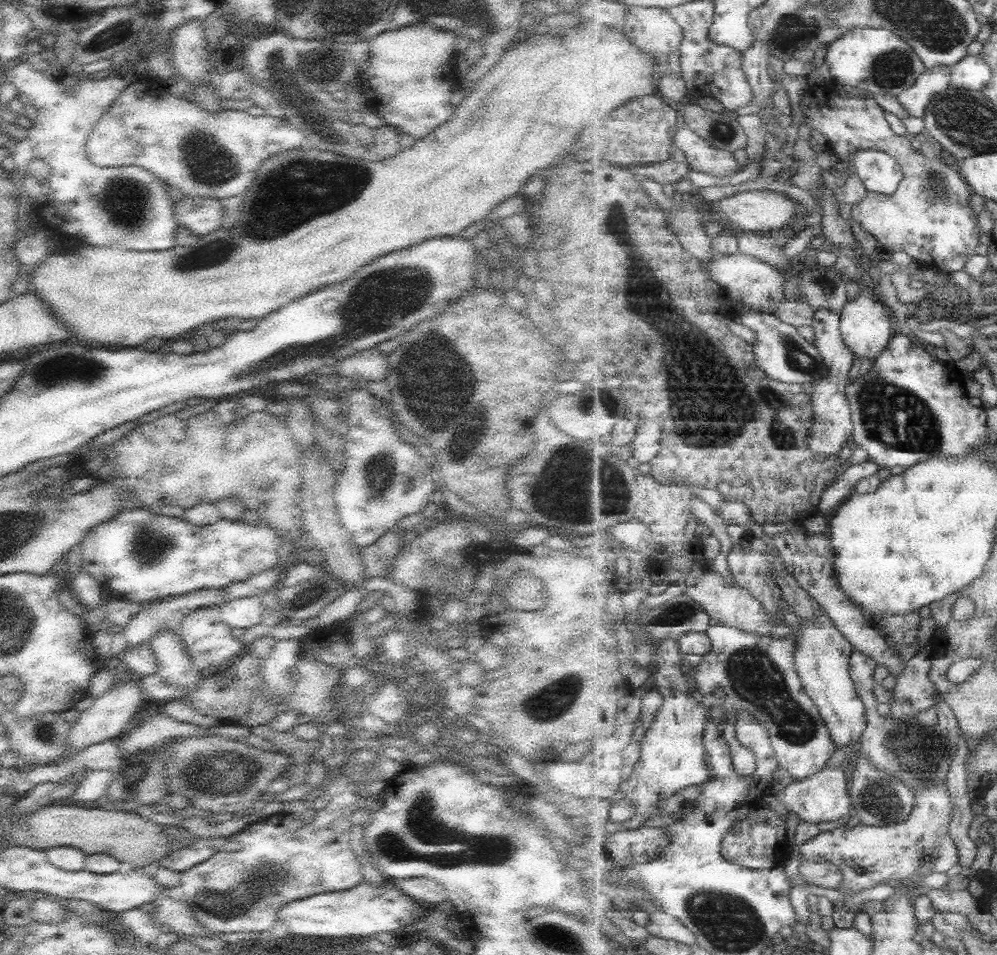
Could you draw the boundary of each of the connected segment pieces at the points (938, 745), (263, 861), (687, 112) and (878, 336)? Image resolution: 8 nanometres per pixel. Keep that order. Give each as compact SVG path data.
M854 648L851 663L852 679L856 681L856 689L860 693L861 700L864 701L868 717L868 726L865 727L864 735L860 740L859 757L867 757L877 770L883 770L885 774L905 782L914 791L931 784L937 786L946 784L951 762L957 754L962 737L954 710L941 699L934 706L938 714L938 723L933 728L921 726L916 717L903 721L882 717L877 713L878 700L874 693L876 680L873 679L873 674L877 670L878 662Z
M343 769L331 773L331 781L324 786L330 795L330 800L321 810L316 811L309 824L303 824L298 814L286 814L281 820L281 814L271 818L257 819L256 822L245 825L240 831L229 836L235 842L232 850L221 850L207 860L181 872L178 888L183 891L182 901L192 909L196 921L204 924L209 932L265 932L278 920L280 907L307 896L329 890L347 890L364 882L363 860L357 857L349 844L354 838L351 834L350 817L357 809L360 798L359 780L352 780L343 774Z
M697 103L684 105L682 120L715 148L735 152L748 145L745 129L740 125L738 117L727 109L712 112Z
M861 285L856 298L847 303L847 307L841 311L841 335L845 338L845 345L853 356L857 358L870 358L875 361L890 346L893 336L893 320L891 312L885 304L879 304L873 296L875 286Z

